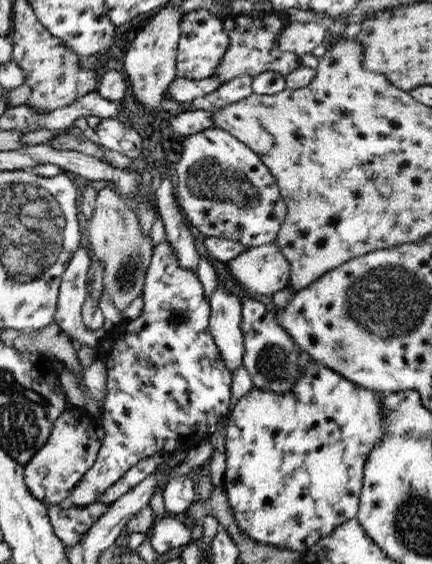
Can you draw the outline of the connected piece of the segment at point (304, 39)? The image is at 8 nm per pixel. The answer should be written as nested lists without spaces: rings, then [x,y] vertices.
[[[287,23],[278,37],[277,47],[298,56],[308,54],[317,44],[327,40],[327,30],[316,23]]]

